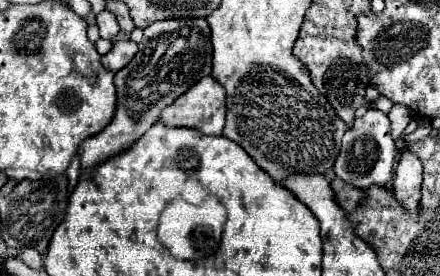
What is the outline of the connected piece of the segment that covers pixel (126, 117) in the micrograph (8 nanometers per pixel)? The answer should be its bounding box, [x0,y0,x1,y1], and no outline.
[79,19,211,169]

